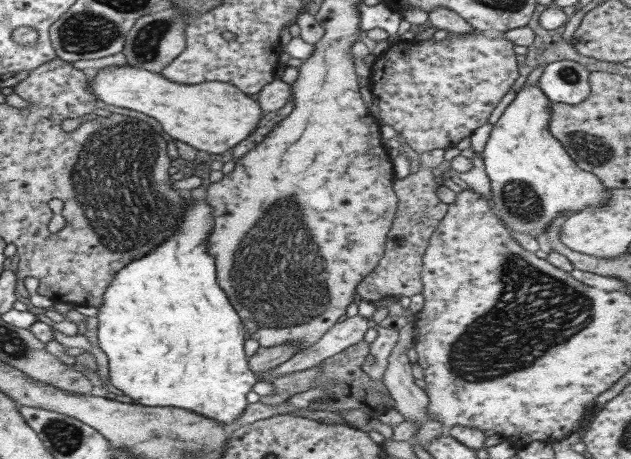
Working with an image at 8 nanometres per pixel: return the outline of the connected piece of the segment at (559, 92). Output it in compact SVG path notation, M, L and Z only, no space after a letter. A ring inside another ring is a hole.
M560 60L548 64L537 83L551 102L575 106L590 95L590 75L576 60Z

